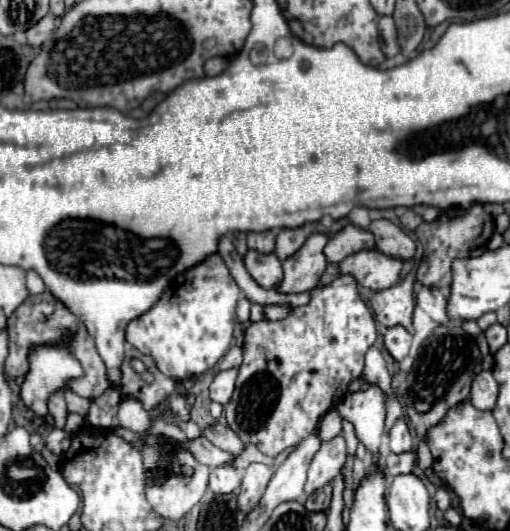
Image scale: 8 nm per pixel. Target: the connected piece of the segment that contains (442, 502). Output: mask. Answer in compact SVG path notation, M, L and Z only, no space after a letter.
M439 487L433 499L435 499L435 505L437 505L437 509L441 509L441 511L447 511L447 509L451 509L451 493L449 493L445 487Z

